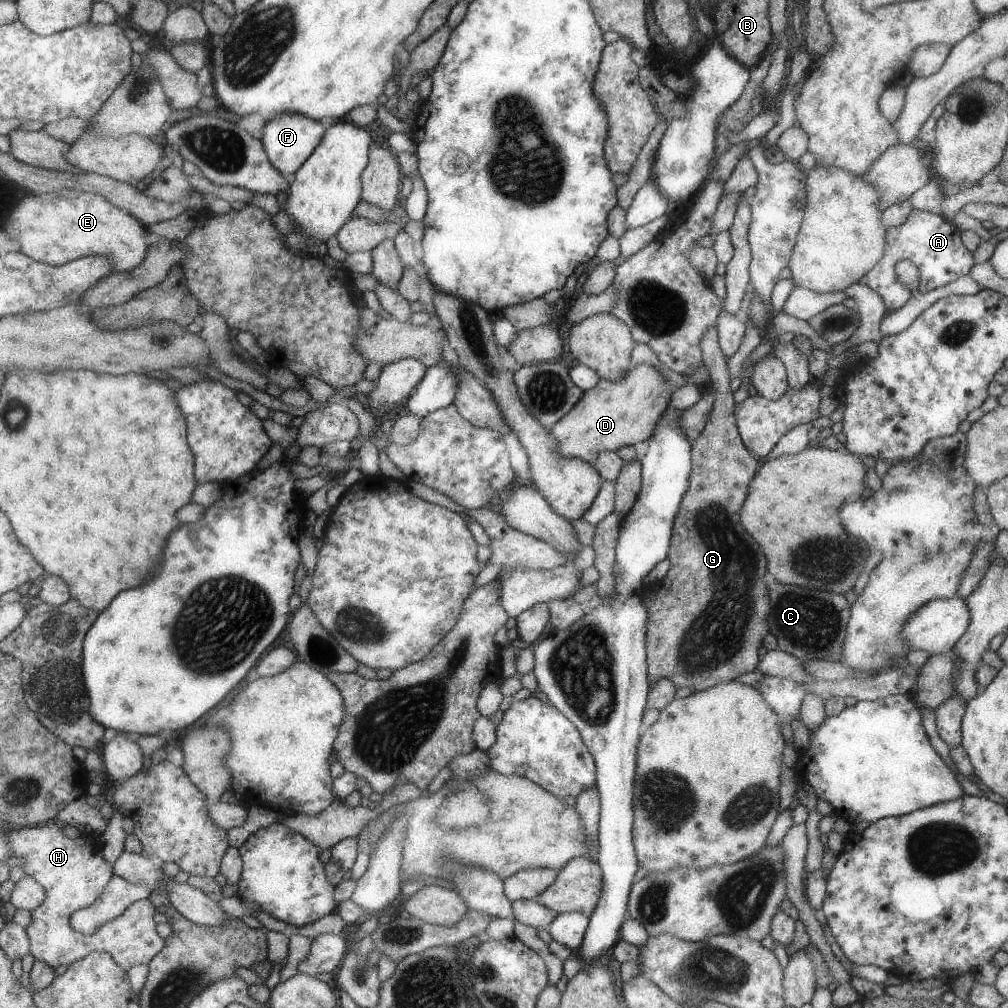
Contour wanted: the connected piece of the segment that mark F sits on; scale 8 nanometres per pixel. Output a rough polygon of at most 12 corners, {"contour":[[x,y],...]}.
{"contour":[[279,114],[262,126],[286,179],[318,148],[328,122]]}

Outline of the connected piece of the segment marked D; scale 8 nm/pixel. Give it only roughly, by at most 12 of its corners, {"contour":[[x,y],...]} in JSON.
{"contour":[[663,374],[598,379],[548,429],[592,463],[647,442],[671,398]]}

